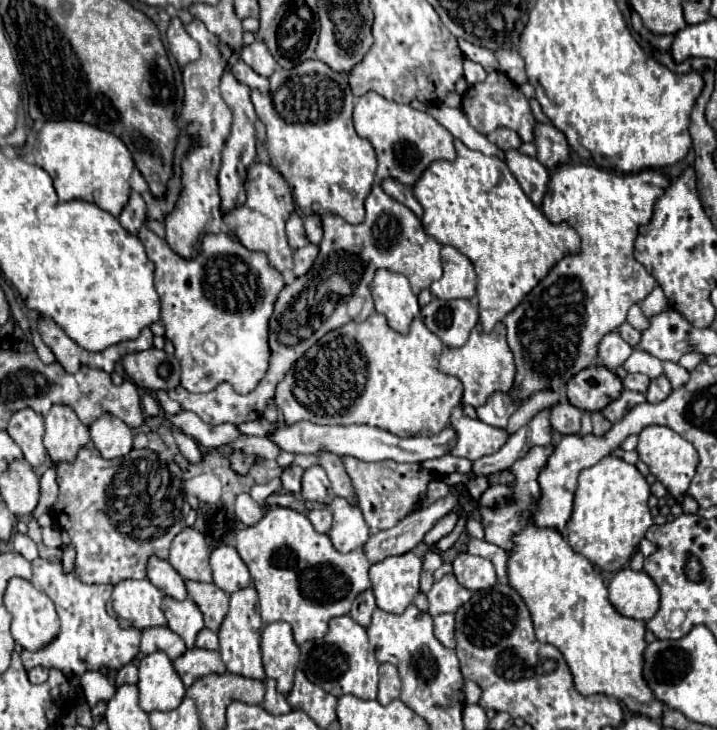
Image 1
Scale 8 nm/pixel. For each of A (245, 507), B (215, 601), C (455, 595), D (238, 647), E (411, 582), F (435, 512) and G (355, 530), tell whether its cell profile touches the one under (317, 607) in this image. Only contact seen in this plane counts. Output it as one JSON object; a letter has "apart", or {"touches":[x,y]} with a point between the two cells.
{"A":{"touches":[256,522]},"B":"apart","C":"apart","D":{"touches":[258,604]},"E":{"touches":[369,576]},"F":{"touches":[366,556]},"G":{"touches":[339,550]}}

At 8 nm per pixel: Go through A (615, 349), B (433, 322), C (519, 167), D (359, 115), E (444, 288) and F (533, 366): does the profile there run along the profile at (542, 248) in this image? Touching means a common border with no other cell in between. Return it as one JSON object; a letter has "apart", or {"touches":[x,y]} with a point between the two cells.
{"A":"apart","B":{"touches":[478,310]},"C":{"touches":[520,185]},"D":{"touches":[437,160]},"E":{"touches":[470,262]},"F":{"touches":[556,263]}}

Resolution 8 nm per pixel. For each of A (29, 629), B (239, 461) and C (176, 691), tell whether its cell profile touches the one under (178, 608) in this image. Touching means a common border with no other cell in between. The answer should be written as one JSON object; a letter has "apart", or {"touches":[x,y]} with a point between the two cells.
{"A":"apart","B":"apart","C":"apart"}

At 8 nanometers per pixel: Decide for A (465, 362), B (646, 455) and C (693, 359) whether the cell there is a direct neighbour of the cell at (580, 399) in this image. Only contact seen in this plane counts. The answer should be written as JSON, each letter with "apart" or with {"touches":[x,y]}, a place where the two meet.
{"A":"apart","B":"apart","C":"apart"}

